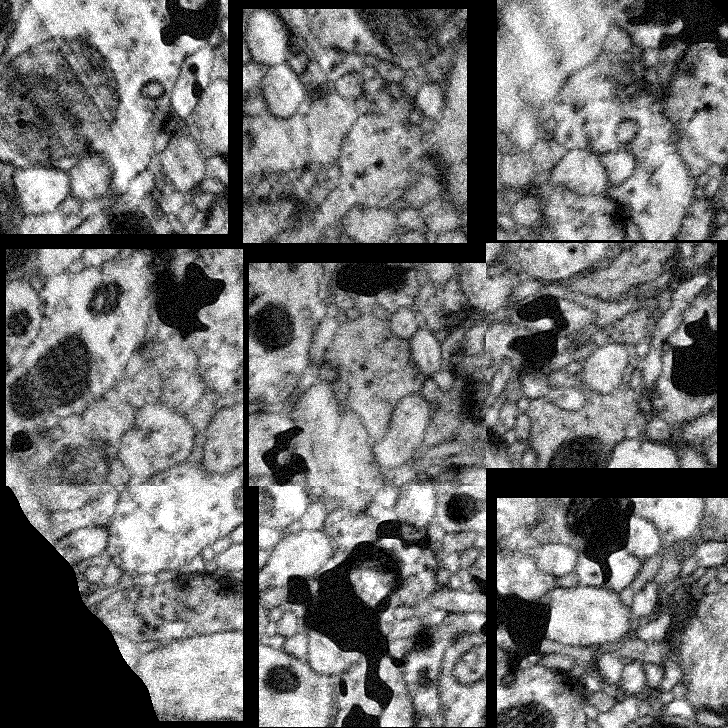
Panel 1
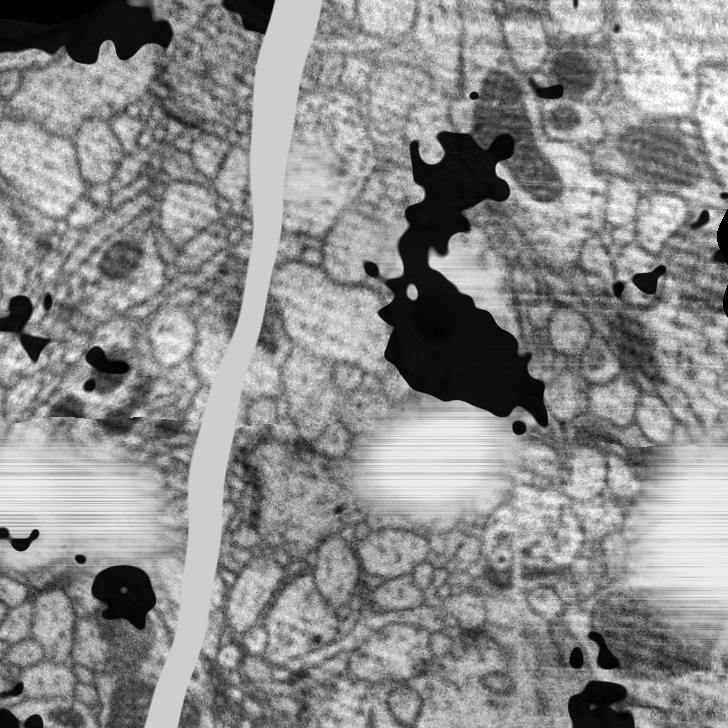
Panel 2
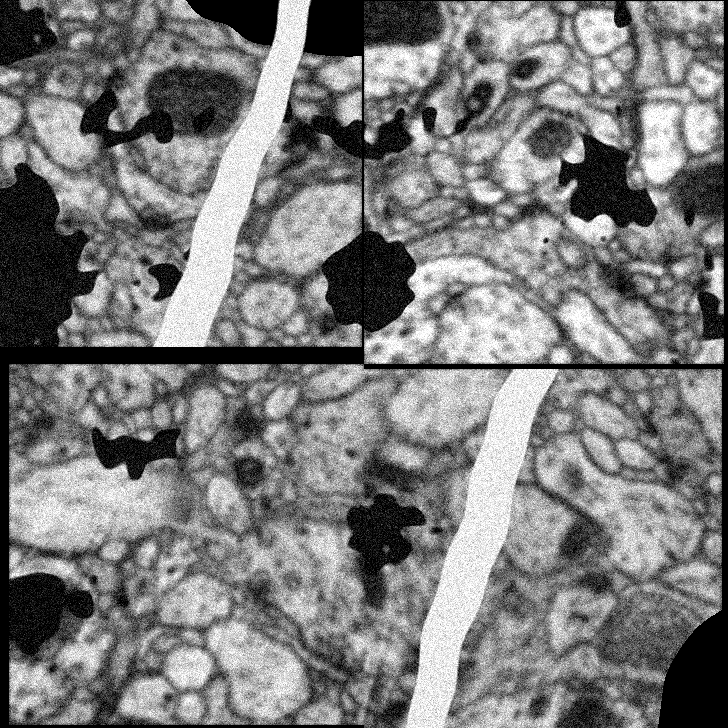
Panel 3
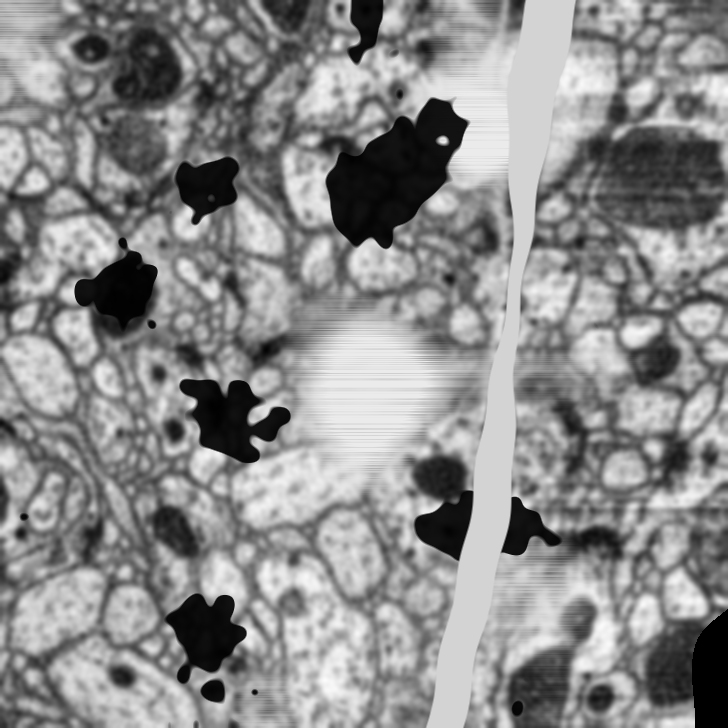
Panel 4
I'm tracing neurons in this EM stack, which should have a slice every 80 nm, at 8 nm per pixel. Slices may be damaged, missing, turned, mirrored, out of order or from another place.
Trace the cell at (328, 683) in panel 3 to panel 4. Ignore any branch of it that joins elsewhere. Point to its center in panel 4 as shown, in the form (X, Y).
(625, 469)

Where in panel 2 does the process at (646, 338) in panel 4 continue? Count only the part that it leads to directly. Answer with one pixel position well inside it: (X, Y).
(624, 481)

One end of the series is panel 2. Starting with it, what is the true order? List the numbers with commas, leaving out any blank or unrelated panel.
2, 4, 1, 3

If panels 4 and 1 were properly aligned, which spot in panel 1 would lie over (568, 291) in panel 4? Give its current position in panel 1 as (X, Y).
(354, 132)

